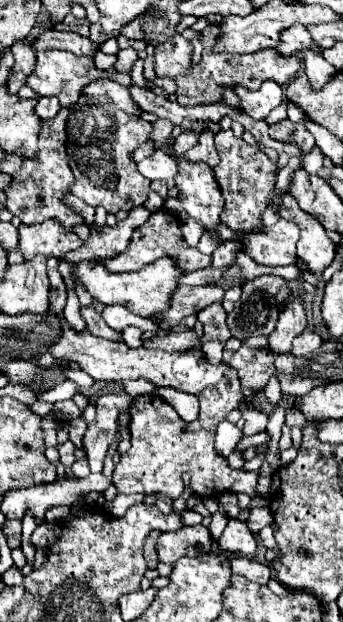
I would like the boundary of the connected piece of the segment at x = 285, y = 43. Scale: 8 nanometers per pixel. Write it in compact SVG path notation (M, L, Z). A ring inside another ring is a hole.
M294 24L292 28L286 28L286 32L280 34L280 44L276 46L276 50L282 56L296 54L296 52L300 52L304 48L310 48L310 50L318 50L320 52L320 48L314 44L314 40L306 32L306 28L300 26L300 24Z

